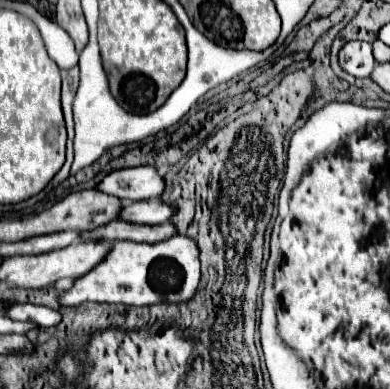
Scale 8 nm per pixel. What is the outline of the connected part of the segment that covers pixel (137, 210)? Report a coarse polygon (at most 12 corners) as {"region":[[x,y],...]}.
{"region":[[125,201],[119,219],[159,225],[175,209],[171,205]]}

